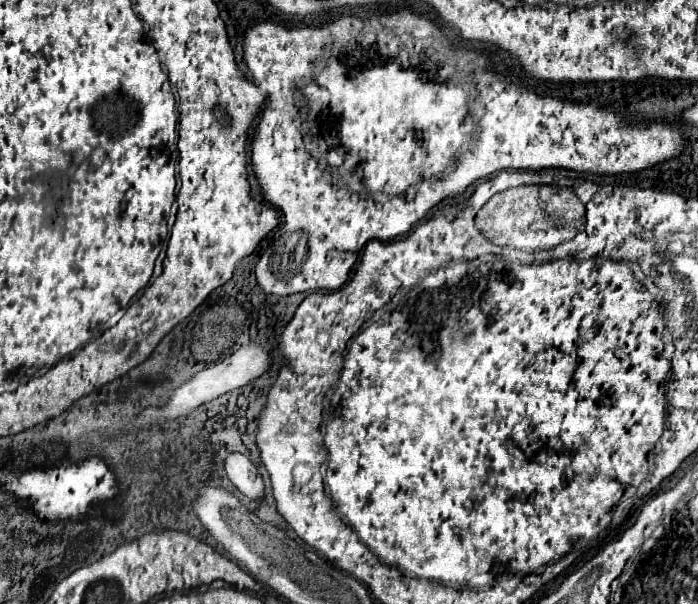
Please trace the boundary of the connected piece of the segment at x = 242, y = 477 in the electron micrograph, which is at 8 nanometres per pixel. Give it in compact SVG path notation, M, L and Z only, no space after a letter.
M235 452L229 454L225 460L225 470L231 484L249 500L263 500L265 498L265 482L257 468L249 462L247 456Z

